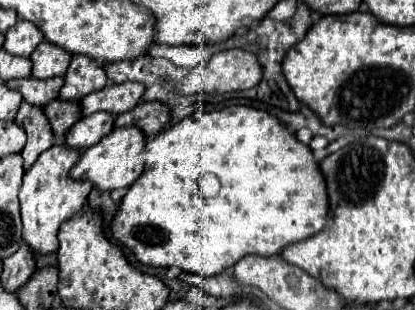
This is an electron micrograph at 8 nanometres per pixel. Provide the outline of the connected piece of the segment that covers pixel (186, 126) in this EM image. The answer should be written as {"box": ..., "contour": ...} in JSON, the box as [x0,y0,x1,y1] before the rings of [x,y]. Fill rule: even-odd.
{"box":[111,106,327,276],"contour":[[[227,106],[215,112],[195,112],[183,122],[161,130],[145,144],[141,156],[145,168],[123,196],[111,222],[111,234],[145,266],[177,266],[185,272],[215,276],[233,268],[235,262],[247,254],[279,254],[281,248],[313,236],[327,222],[325,180],[309,146],[297,142],[297,138],[265,110]],[[205,176],[219,180],[217,192],[207,192],[207,182],[199,182],[199,178]]]}

